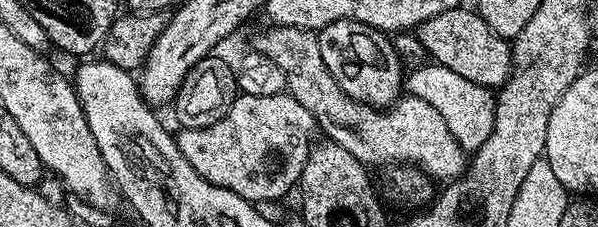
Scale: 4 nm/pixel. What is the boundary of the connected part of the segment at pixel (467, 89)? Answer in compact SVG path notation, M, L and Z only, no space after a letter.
M426 64L420 69L414 69L404 79L403 86L416 98L427 100L427 104L431 104L431 108L435 108L435 112L439 112L439 116L447 120L451 136L455 136L457 143L467 152L478 150L491 136L495 94L490 87L463 80L459 72L451 72L451 68L443 68L436 64Z

